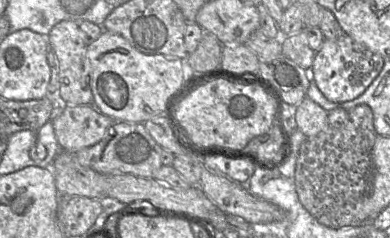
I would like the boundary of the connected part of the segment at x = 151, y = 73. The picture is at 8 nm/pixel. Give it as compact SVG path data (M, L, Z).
M104 31L87 46L85 69L93 93L93 105L115 119L144 123L164 114L168 100L188 79L188 63L165 55L146 55L121 35Z

